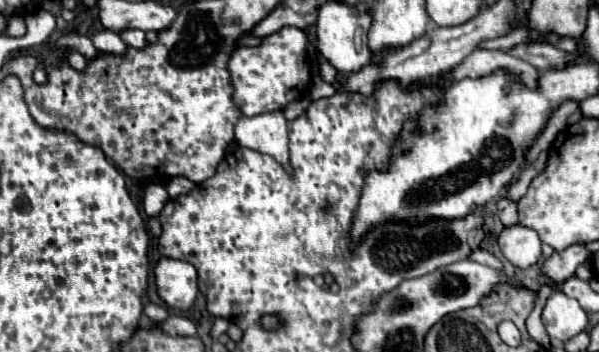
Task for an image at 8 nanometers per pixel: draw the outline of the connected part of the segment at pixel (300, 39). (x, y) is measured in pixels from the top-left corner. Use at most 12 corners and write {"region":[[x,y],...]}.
{"region":[[306,33],[238,47],[228,69],[244,115],[282,111],[312,75]]}

